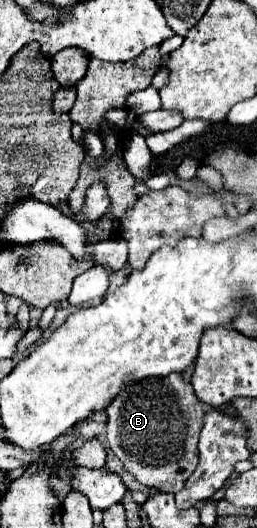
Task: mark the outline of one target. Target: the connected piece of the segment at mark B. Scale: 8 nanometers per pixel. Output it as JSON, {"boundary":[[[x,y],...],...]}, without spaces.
{"boundary":[[[184,375],[142,379],[116,395],[108,405],[106,437],[110,449],[142,485],[178,493],[198,465],[198,437],[204,425],[204,403],[196,399]]]}

